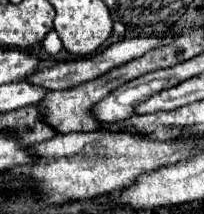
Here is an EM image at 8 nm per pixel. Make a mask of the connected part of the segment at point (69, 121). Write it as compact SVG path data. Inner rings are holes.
M146 53L144 57L138 57L136 61L128 61L128 65L120 65L112 69L112 73L104 73L104 77L96 77L96 81L88 81L84 85L78 85L76 89L62 89L62 91L50 91L44 101L38 105L44 105L44 117L48 117L48 125L56 129L56 133L76 133L76 131L88 131L98 129L98 121L92 117L90 109L94 103L104 99L108 93L118 89L120 85L152 71L152 53Z

